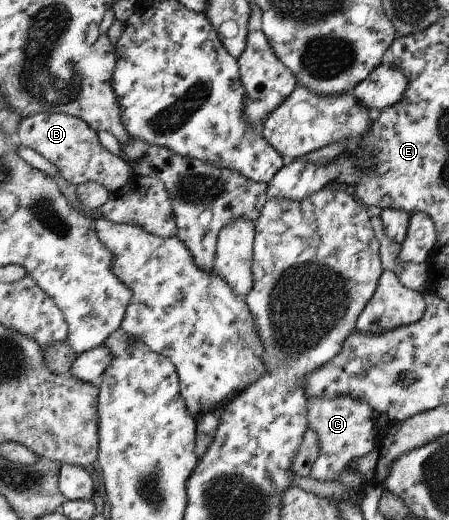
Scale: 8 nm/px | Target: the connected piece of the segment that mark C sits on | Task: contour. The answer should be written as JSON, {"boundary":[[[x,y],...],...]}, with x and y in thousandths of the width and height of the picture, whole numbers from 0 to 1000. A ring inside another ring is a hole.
{"boundary":[[[751,762],[746,769],[702,765],[686,769],[688,825],[715,842],[715,877],[697,888],[693,919],[706,923],[755,923],[773,938],[808,940],[815,923],[782,900],[782,888],[822,873],[837,858],[833,817],[837,796],[820,773],[782,762]]]}

